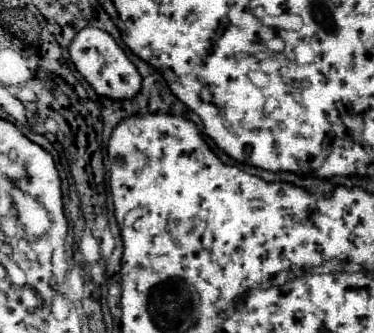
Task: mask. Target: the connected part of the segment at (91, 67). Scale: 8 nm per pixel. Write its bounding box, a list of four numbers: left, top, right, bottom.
[68,27,142,101]

